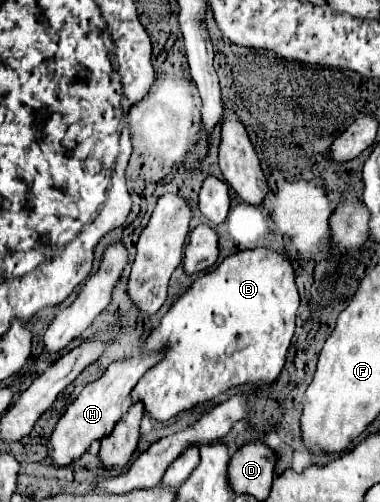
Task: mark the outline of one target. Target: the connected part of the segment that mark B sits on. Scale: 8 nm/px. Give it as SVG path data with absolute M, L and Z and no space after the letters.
M256 247L256 249L246 249L246 251L238 251L238 253L232 253L228 255L216 269L204 273L202 277L198 277L192 287L168 309L168 313L162 317L162 323L158 329L152 331L152 335L148 337L146 341L146 349L152 351L152 349L162 349L164 345L168 347L168 353L160 359L158 365L154 365L140 381L138 385L134 387L132 391L132 401L144 401L144 407L146 411L154 417L154 419L160 419L160 421L166 421L174 415L178 415L180 411L184 409L192 409L196 403L202 403L202 401L208 401L208 399L214 399L218 397L222 391L226 391L228 387L234 387L234 385L244 385L244 383L252 383L252 385L266 385L266 383L272 383L282 367L284 367L284 357L286 357L286 349L290 345L290 339L294 335L294 317L296 317L296 309L298 309L298 289L296 289L296 271L292 267L292 261L288 261L288 253L284 251L276 251L276 249L264 249L264 247Z

